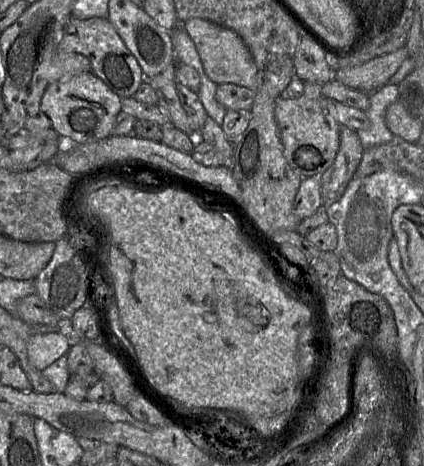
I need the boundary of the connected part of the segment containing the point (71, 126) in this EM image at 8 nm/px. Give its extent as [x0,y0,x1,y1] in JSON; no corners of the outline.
[40,71,121,144]

